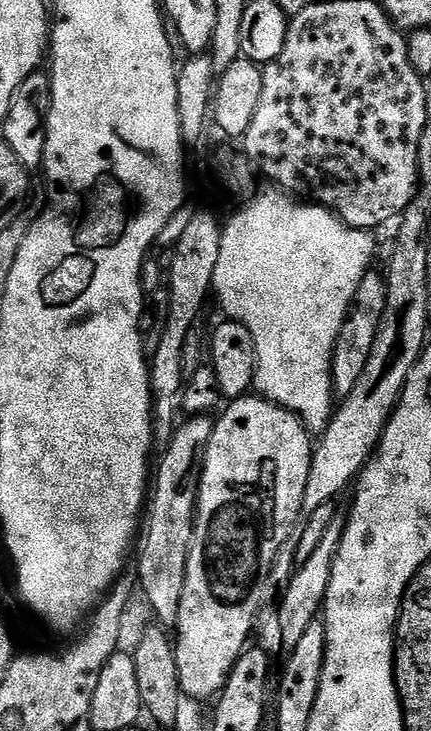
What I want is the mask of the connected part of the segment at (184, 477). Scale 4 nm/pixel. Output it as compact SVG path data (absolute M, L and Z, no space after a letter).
M208 414L193 415L184 425L177 427L171 433L172 441L168 444L168 453L160 460L160 470L154 474L154 491L150 496L150 515L146 520L148 533L145 534L140 550L140 584L144 587L144 592L148 595L148 600L152 603L152 608L156 611L157 618L168 628L173 627L180 615L180 602L182 593L186 588L186 571L184 567L188 564L188 543L192 540L192 520L198 516L198 492L195 487L187 488L184 483L193 476L201 467L202 457L208 448L208 443L212 437L214 420Z

